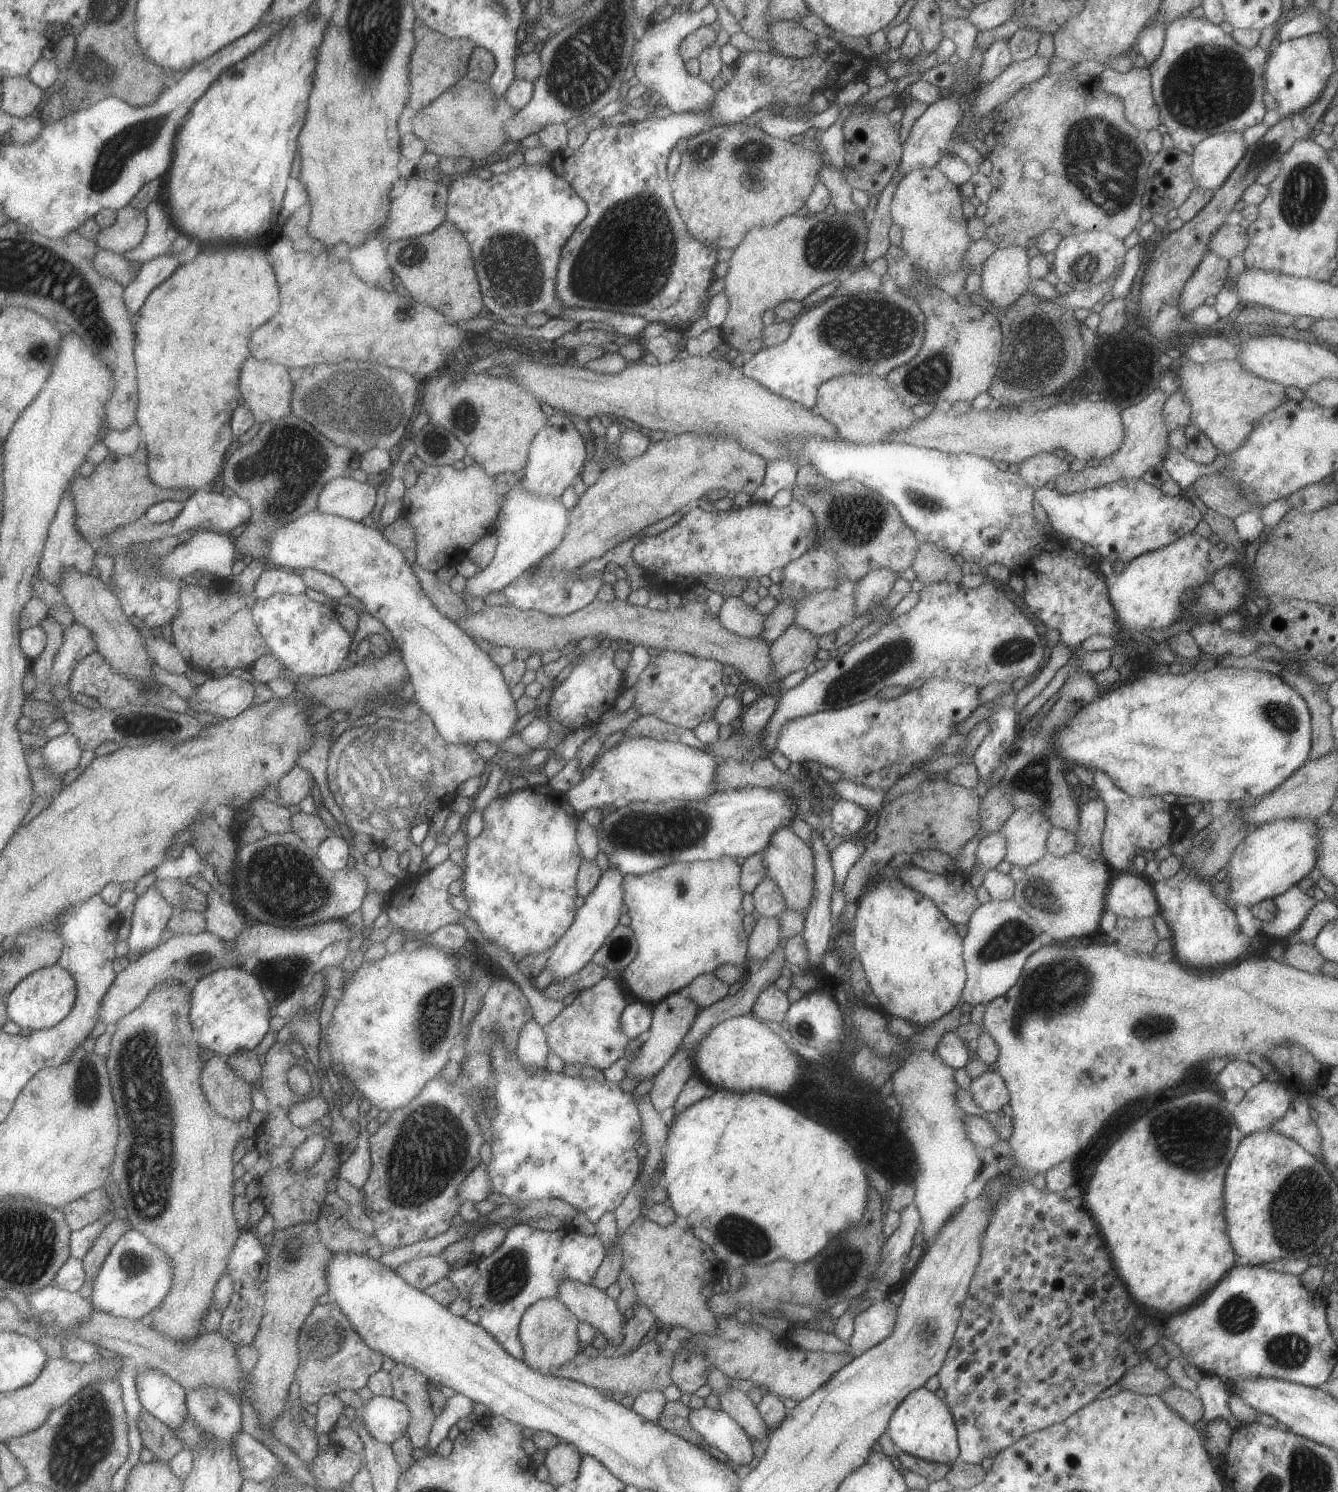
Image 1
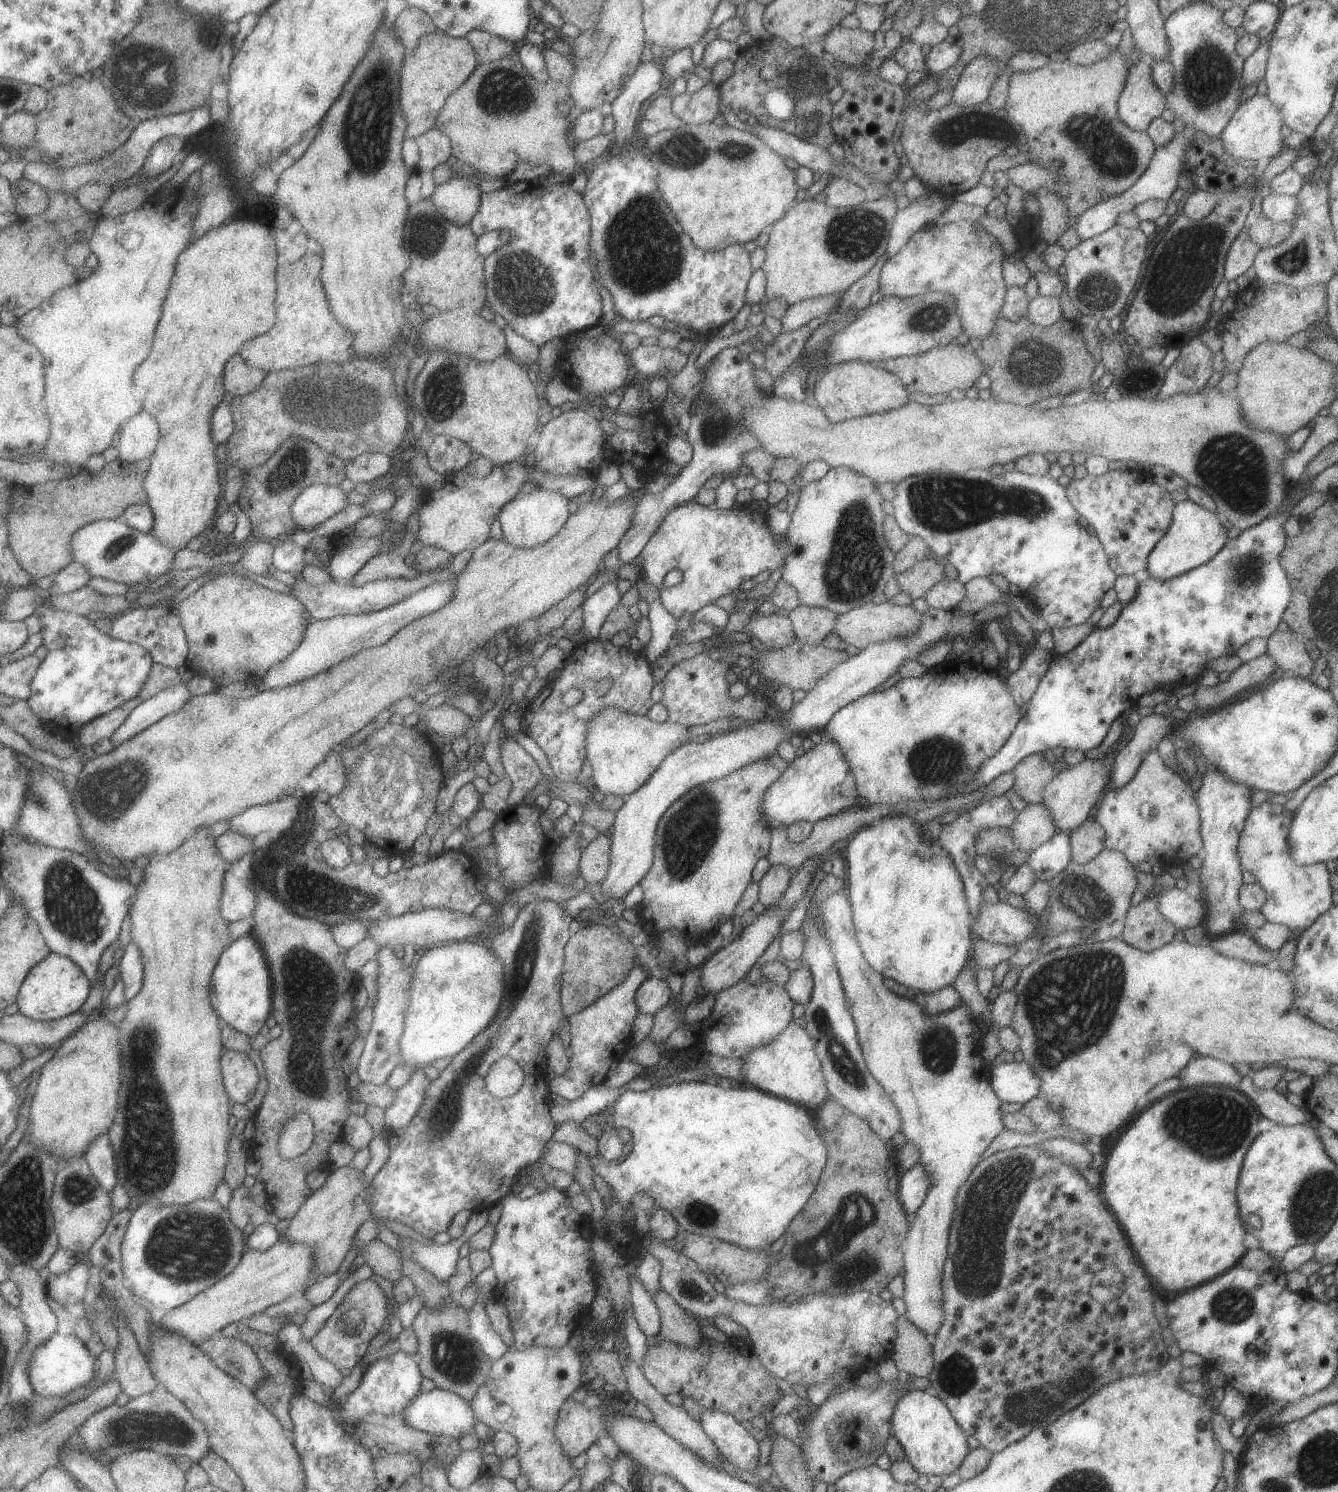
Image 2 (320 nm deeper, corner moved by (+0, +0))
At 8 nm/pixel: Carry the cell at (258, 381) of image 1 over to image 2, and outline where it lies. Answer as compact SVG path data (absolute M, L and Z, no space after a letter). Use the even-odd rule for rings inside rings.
M238 354L227 359L225 370L226 391L234 397L254 392L265 378L266 372L246 364Z

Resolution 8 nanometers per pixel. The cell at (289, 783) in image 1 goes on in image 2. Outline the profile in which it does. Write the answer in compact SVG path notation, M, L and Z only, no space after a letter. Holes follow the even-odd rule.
M329 751L325 759L311 770L311 778L315 778L320 792L335 796L343 790L348 781L348 772L344 770L340 752Z

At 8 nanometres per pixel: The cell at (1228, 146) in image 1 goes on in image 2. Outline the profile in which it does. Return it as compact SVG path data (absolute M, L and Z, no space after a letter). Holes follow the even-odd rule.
M1255 94L1243 104L1240 104L1229 118L1229 122L1219 134L1221 148L1227 156L1233 156L1239 161L1256 162L1260 158L1273 159L1285 148L1283 142L1281 142L1281 126L1283 126L1283 120L1281 120L1279 108L1275 110L1275 106L1269 102L1266 95L1259 96L1259 94Z

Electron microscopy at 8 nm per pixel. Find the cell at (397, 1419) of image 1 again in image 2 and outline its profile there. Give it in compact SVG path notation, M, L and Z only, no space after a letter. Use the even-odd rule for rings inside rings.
M437 1388L429 1392L420 1391L411 1402L407 1402L407 1406L401 1410L401 1414L403 1414L405 1424L415 1428L415 1430L455 1439L473 1434L473 1424L478 1422L473 1410L469 1408L469 1403L465 1402L463 1398Z

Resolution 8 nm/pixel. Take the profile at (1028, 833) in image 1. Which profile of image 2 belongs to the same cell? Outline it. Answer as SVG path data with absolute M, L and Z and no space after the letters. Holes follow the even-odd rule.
M1104 756L1098 760L1085 759L1072 767L1062 766L1043 786L1041 804L1049 810L1053 826L1057 832L1072 832L1077 829L1085 819L1091 817L1096 803L1109 787L1109 757Z

